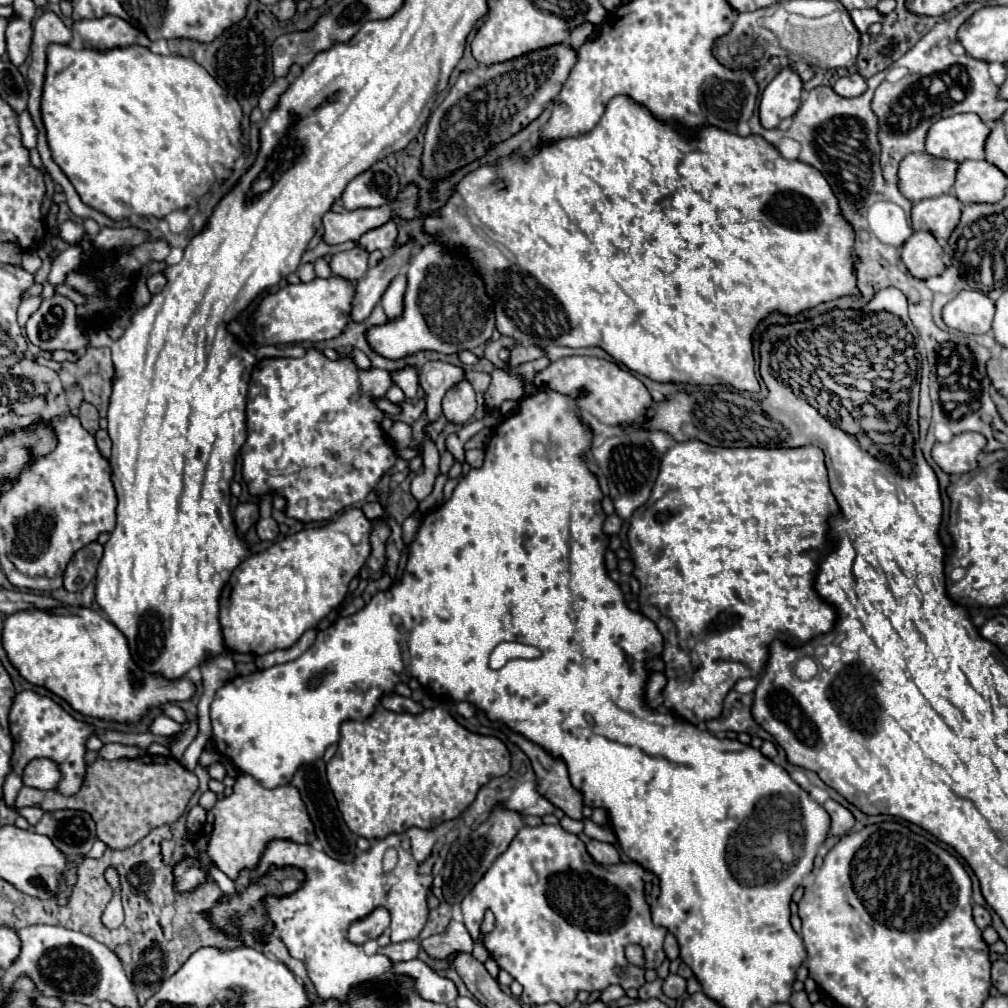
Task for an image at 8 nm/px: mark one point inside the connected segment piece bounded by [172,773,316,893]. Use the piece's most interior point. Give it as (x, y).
(240, 827)

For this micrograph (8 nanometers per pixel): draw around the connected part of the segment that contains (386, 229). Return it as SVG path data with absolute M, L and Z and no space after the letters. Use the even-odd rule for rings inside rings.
M388 221L376 229L370 229L368 233L364 233L360 237L360 245L368 251L374 251L374 249L390 249L394 245L398 237L398 225L394 221Z

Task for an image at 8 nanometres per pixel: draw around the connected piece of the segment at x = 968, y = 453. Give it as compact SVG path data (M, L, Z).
M960 433L948 443L936 443L932 449L932 459L948 475L968 473L978 467L978 455L986 447L986 437L982 433Z

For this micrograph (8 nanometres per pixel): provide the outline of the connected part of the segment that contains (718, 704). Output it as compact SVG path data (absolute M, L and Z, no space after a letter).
M684 441L676 443L660 463L660 473L654 485L654 491L648 499L648 503L638 509L630 519L630 531L628 541L632 547L632 559L634 559L634 575L640 581L640 611L644 617L648 617L658 631L664 637L664 653L662 659L666 663L666 677L668 685L662 691L664 705L672 707L676 715L684 717L690 723L700 723L708 719L716 719L722 713L722 703L726 693L734 687L738 679L754 677L760 679L766 663L768 663L768 645L774 639L780 639L782 643L790 647L802 647L810 643L814 637L830 633L838 621L838 611L834 605L824 601L818 591L814 589L818 565L820 561L832 553L834 545L828 541L828 517L840 515L840 507L830 491L828 483L828 469L824 463L824 451L816 445L804 445L804 447L746 447L746 449L724 449L724 447L712 447L702 441Z

